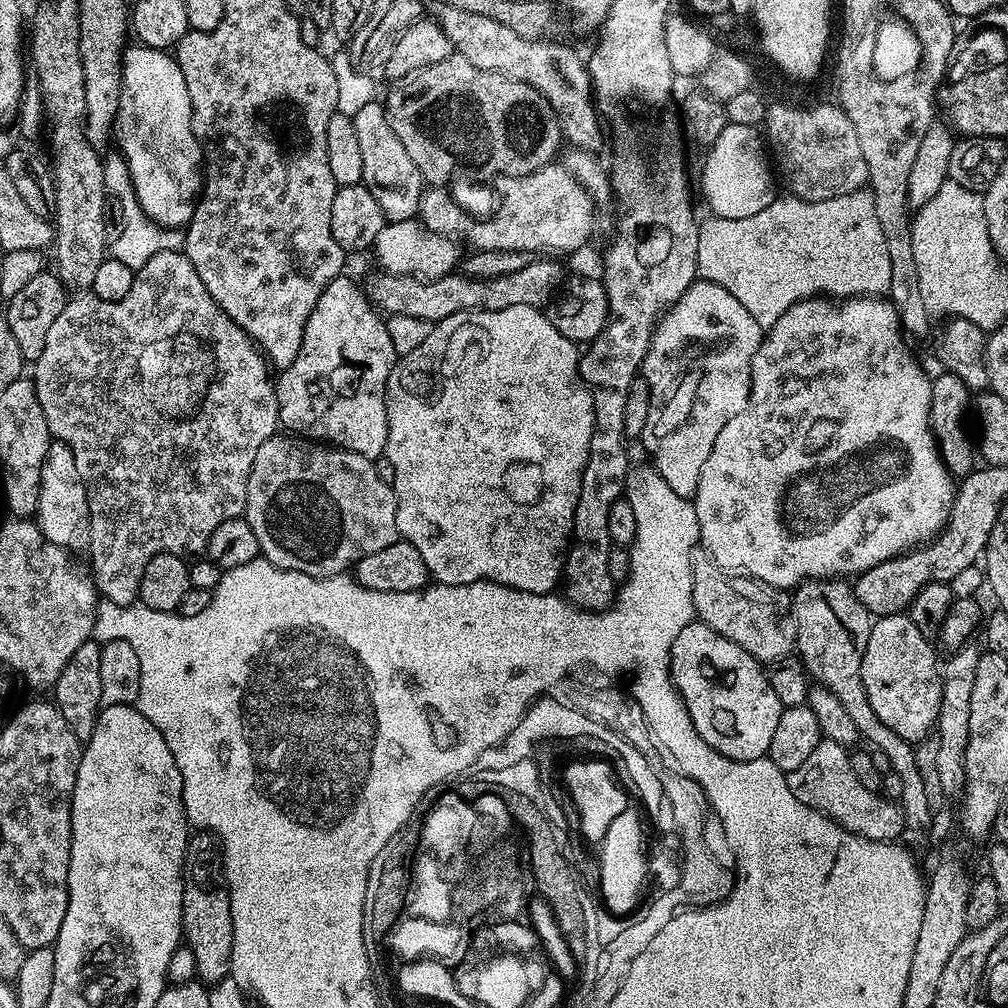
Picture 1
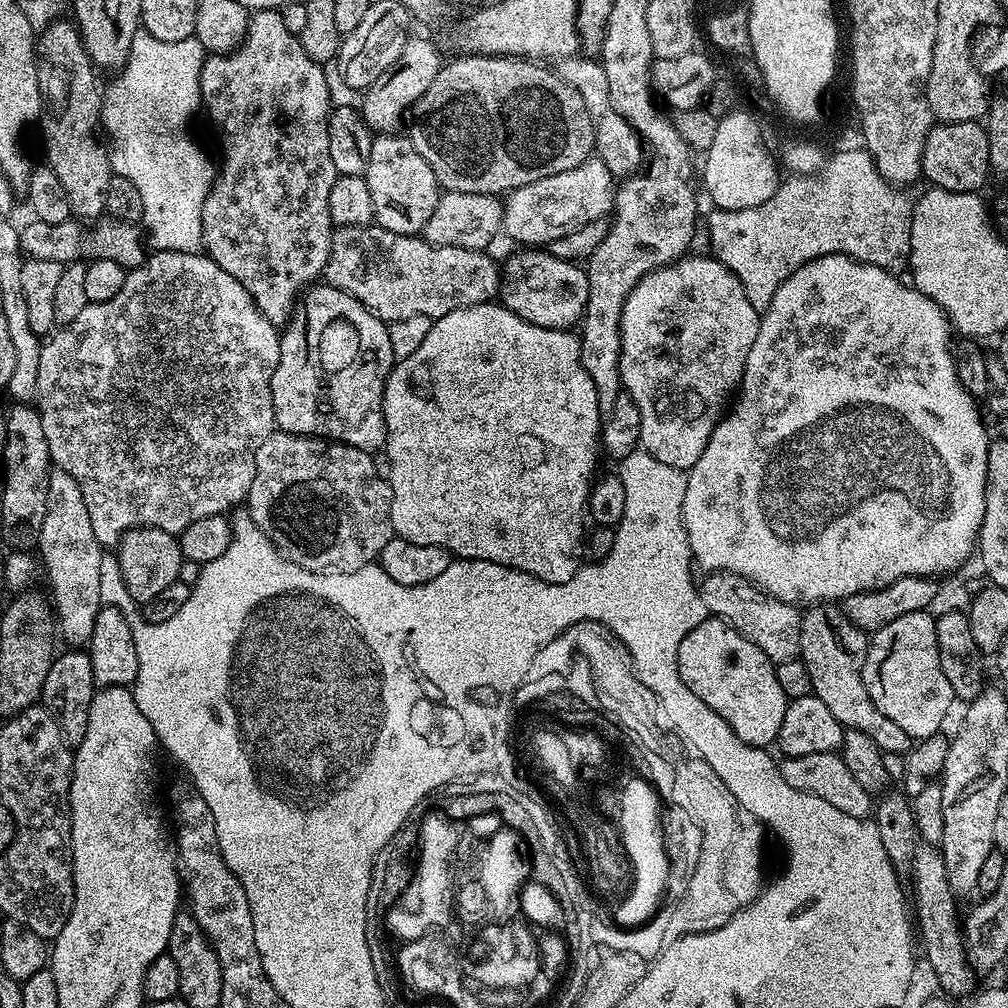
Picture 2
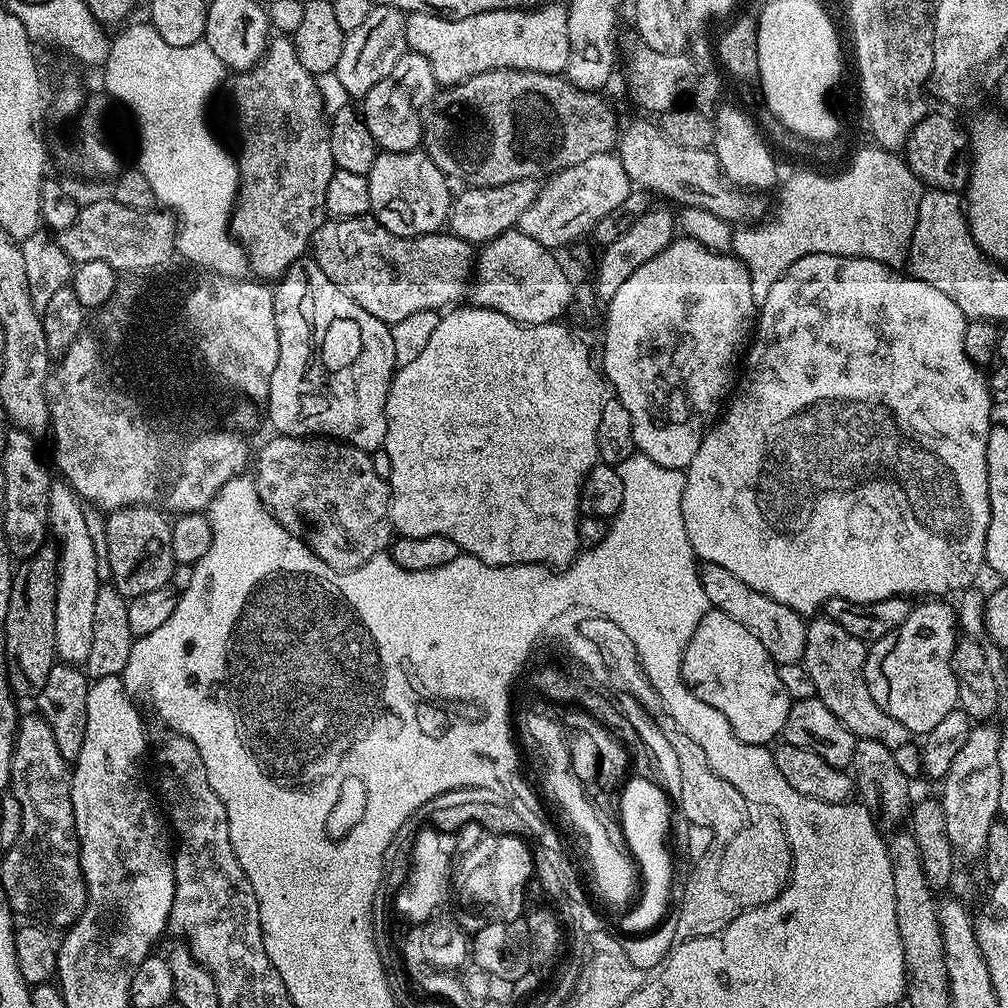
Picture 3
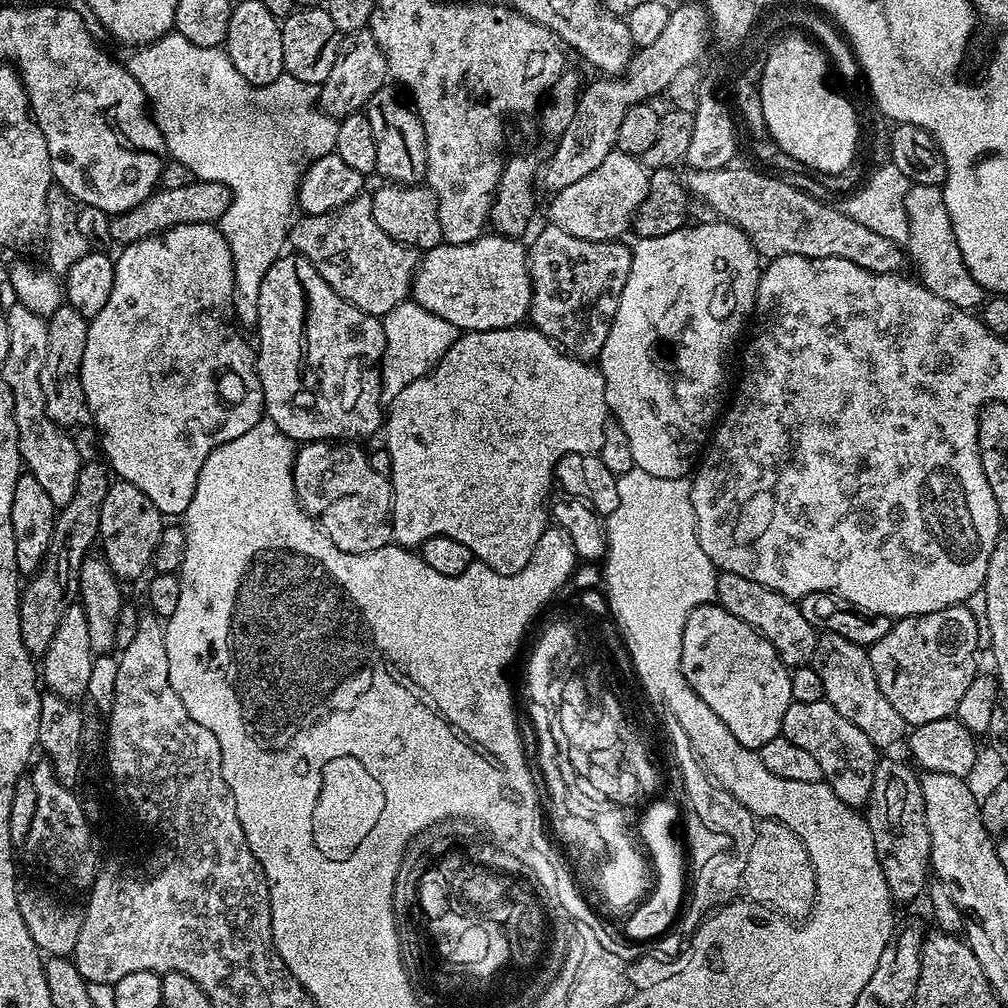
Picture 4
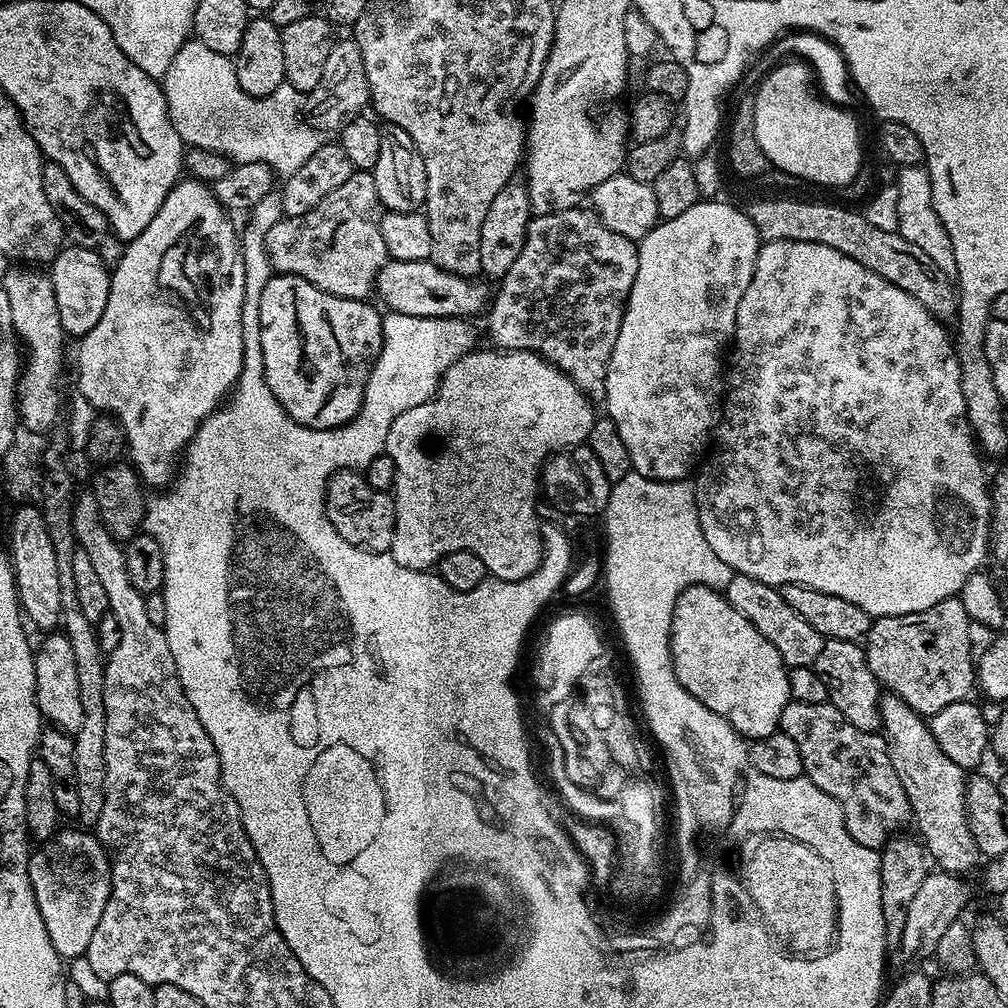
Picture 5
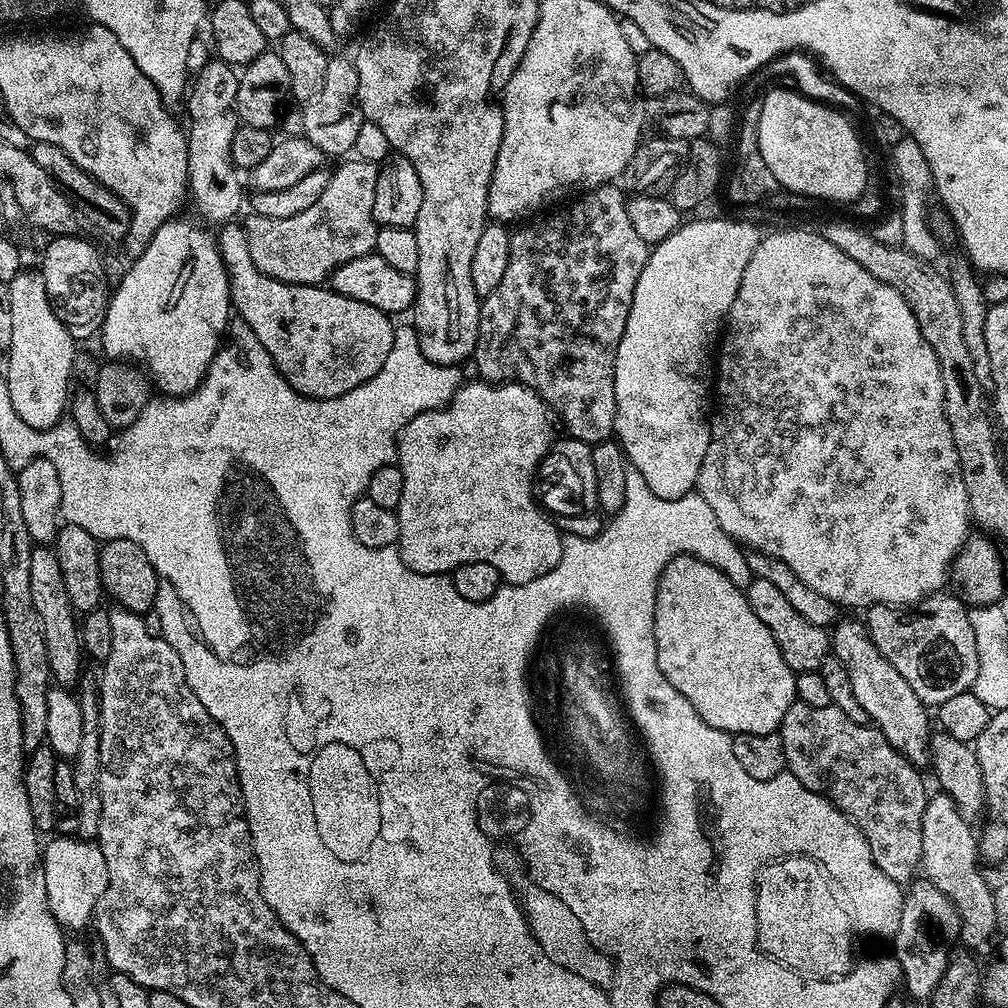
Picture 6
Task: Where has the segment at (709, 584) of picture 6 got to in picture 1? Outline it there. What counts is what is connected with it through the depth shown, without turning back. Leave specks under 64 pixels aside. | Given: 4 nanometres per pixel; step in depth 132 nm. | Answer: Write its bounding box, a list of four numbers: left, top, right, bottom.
[668,622,782,760]

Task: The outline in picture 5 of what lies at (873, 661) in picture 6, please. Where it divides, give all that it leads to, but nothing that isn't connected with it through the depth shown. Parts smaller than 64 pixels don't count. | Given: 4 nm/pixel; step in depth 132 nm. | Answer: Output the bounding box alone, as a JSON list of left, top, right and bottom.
[880,694,982,874]

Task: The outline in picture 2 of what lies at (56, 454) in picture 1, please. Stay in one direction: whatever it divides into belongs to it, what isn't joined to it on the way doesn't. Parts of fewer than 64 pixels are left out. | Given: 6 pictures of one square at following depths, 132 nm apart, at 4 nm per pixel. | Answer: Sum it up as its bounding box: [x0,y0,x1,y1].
[38,467,104,646]

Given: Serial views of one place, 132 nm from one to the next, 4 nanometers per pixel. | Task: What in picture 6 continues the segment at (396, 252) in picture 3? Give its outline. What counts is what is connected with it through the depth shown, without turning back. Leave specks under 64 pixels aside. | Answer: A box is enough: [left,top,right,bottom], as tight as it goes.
[243,158,377,284]

